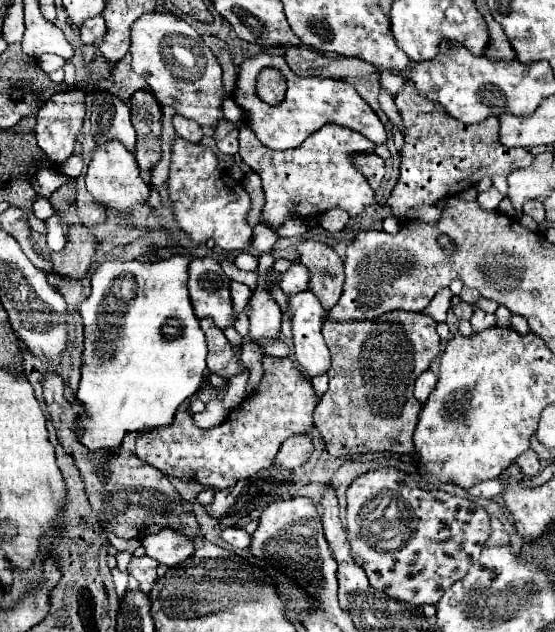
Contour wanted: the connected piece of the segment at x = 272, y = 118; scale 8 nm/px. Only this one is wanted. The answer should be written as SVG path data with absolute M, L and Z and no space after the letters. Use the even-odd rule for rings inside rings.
M259 52L253 58L247 58L239 66L239 76L237 84L233 90L233 100L241 110L245 110L245 122L251 126L259 142L271 150L289 150L299 144L303 144L313 132L317 132L325 124L339 124L345 128L351 128L365 138L369 138L373 144L385 144L387 142L387 130L377 118L377 114L369 108L369 104L355 92L355 88L343 80L335 78L325 78L325 76L297 76L291 72L287 66L285 58L279 54L269 54L269 52ZM265 66L277 66L285 78L287 78L287 94L281 106L269 108L265 102L261 102L255 96L255 80L257 74Z

